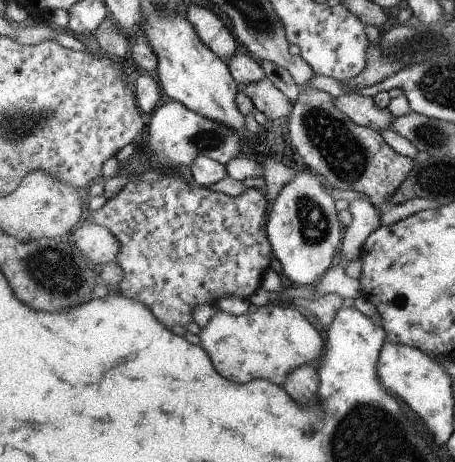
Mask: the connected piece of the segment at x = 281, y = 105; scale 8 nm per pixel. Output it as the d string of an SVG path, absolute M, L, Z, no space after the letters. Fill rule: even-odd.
M267 77L256 81L256 83L238 84L237 90L240 93L244 91L250 97L255 111L264 113L269 121L290 118L293 102L278 90Z

